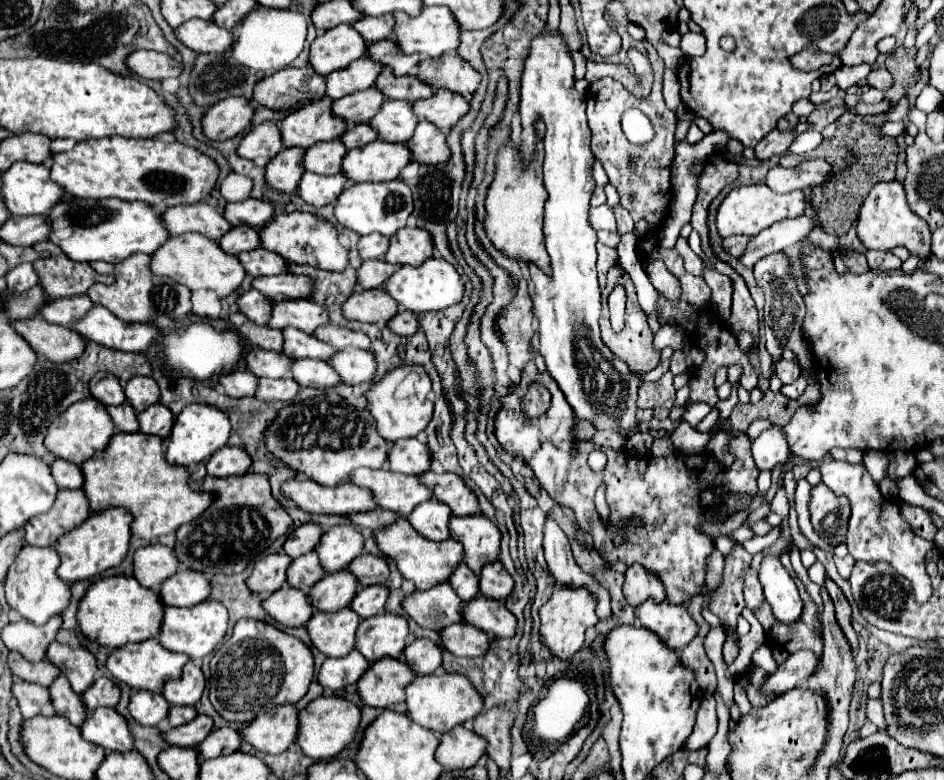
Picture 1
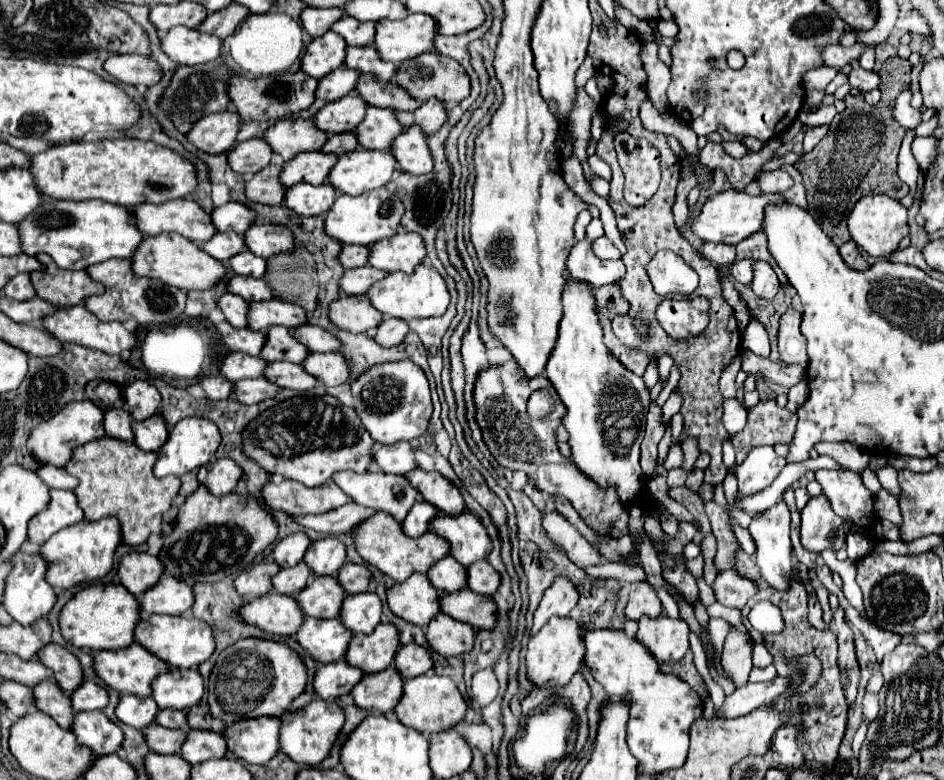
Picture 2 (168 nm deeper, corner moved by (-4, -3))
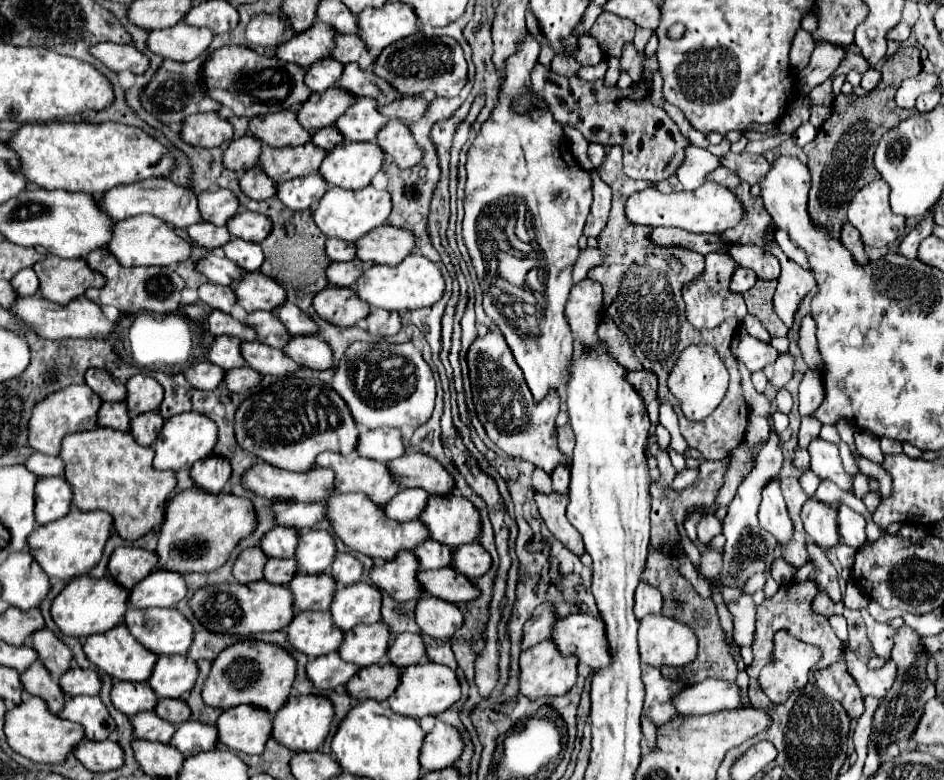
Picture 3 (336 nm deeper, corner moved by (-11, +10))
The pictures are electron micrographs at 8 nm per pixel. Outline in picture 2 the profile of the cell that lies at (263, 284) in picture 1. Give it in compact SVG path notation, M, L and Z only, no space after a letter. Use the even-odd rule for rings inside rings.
M234 276L228 284L228 292L242 296L246 302L260 302L260 300L270 300L272 290L262 278L252 278L252 276Z

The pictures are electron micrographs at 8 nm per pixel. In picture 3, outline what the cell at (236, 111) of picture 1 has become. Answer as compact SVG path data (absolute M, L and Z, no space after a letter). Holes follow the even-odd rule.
M197 113L183 119L181 139L193 147L219 147L233 139L231 125L217 113Z

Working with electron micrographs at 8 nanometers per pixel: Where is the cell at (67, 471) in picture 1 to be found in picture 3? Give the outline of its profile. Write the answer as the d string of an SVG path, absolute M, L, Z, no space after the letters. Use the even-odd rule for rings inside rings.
M33 453L31 459L27 459L25 467L29 471L33 471L33 475L37 477L51 477L51 475L63 475L63 461L59 457L51 457L51 455L43 455L43 453Z

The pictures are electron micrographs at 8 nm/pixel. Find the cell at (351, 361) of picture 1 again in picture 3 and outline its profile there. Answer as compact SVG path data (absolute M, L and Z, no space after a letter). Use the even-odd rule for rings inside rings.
M293 335L287 347L283 347L283 353L295 363L309 367L309 369L321 371L321 369L333 367L331 347L315 335Z

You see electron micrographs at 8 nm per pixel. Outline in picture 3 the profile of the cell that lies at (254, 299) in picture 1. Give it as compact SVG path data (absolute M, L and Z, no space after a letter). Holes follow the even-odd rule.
M203 283L197 289L197 293L199 293L199 299L205 301L209 307L213 307L213 309L225 307L225 309L219 309L225 313L229 313L231 307L235 305L235 293L231 287L223 287L223 285L215 285L215 283Z

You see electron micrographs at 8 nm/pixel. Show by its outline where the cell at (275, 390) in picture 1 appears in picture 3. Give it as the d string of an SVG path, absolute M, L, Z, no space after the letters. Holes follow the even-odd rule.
M243 365L243 367L237 367L237 369L231 369L231 371L225 371L223 375L223 383L229 391L233 393L243 393L243 391L249 391L251 387L255 387L257 383L261 381L261 375L257 371L253 371L251 367Z

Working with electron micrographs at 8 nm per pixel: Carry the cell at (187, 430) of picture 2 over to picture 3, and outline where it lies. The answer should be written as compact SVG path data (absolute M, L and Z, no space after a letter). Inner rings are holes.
M201 413L175 415L169 421L165 421L157 441L153 443L153 451L155 451L153 467L155 469L171 469L171 471L189 469L195 461L209 457L215 443L217 443L217 425L211 419L207 419Z

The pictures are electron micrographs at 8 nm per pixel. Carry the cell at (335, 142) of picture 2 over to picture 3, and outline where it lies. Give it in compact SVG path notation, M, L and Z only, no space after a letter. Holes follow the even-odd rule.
M325 127L325 129L319 129L313 133L311 137L311 143L315 143L319 149L325 149L325 151L331 151L335 145L343 143L343 135L339 131L335 131L337 127Z

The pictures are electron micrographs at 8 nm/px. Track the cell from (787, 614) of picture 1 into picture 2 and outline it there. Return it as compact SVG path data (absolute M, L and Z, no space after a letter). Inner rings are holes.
M776 502L772 508L760 512L752 524L750 534L756 542L756 560L760 568L760 576L778 592L788 592L790 576L792 576L792 544L790 544L790 512L786 502Z

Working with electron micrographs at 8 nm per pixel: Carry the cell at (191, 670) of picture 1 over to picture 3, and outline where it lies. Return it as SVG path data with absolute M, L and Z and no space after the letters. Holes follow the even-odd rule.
M161 655L147 679L157 697L185 699L197 679L197 665L187 655Z

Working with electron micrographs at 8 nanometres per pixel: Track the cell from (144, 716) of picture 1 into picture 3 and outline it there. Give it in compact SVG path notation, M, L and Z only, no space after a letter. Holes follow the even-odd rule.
M115 681L111 687L111 703L117 711L131 717L141 711L153 711L157 705L157 697L151 687L147 687L147 683Z

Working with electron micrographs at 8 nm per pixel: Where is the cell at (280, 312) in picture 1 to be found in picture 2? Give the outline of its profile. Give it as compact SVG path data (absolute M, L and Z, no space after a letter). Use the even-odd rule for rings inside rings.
M272 298L264 302L252 302L250 312L248 312L248 328L256 332L266 332L270 326L282 324L290 330L306 324L308 318L304 316L304 308L298 304Z

